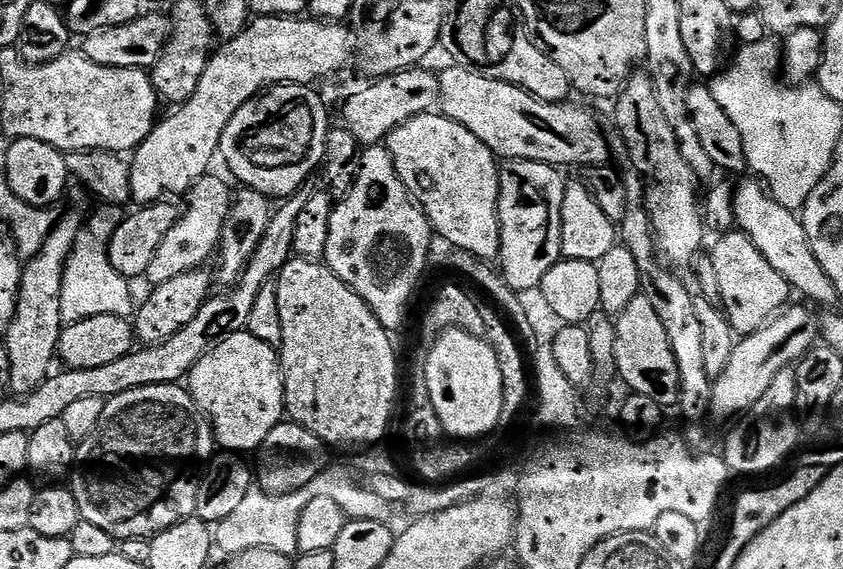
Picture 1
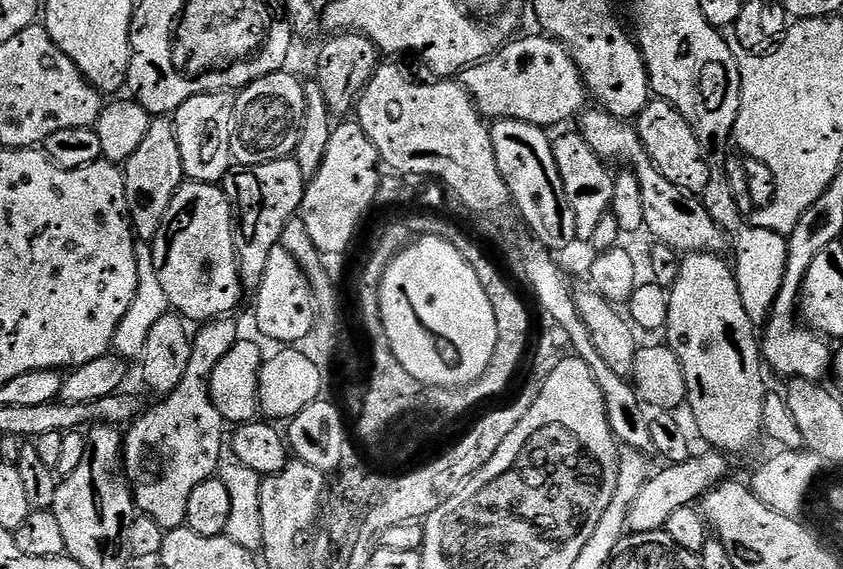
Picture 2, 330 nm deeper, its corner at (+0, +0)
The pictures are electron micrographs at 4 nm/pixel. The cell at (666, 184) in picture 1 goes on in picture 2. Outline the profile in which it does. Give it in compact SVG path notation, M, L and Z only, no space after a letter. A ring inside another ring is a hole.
M692 250L680 260L680 269L678 270L678 278L674 282L674 286L670 289L668 297L670 298L670 314L666 325L666 333L668 332L667 347L672 349L672 353L678 358L678 362L684 371L686 378L686 390L688 391L687 407L692 407L692 420L696 423L696 428L700 431L700 436L705 440L705 445L711 446L713 449L724 452L730 450L742 450L745 446L752 446L756 439L762 436L762 410L764 409L764 394L766 385L764 385L764 376L760 373L760 364L762 368L762 348L758 343L758 332L752 324L750 318L747 317L743 310L742 297L738 292L738 282L736 274L733 271L733 265L729 263L723 255L710 252L707 250Z

